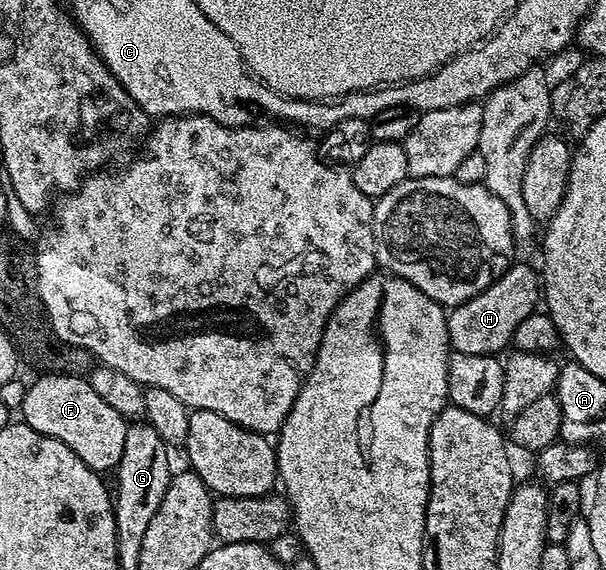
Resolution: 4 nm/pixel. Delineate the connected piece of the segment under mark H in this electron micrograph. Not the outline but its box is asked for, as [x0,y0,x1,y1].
[448,263,541,355]

